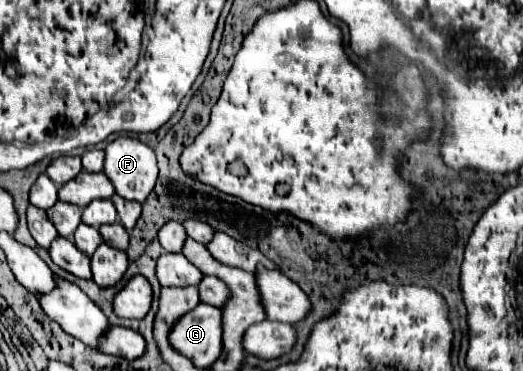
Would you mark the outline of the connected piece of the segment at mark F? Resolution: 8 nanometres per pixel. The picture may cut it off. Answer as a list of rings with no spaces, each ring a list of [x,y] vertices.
[[[118,136],[114,142],[106,146],[106,160],[104,160],[104,174],[112,180],[116,192],[122,198],[144,202],[144,198],[152,192],[156,178],[158,178],[158,166],[156,166],[156,154],[154,150],[130,136]]]

